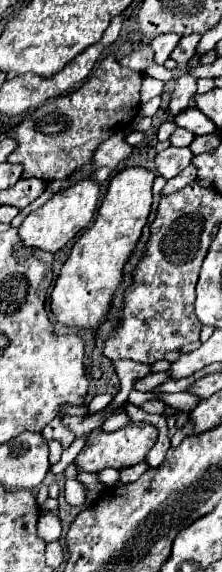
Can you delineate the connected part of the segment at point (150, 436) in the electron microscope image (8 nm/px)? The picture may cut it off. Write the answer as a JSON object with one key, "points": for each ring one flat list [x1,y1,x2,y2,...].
{"points":[[130,422,124,428,114,430,114,432,96,430,88,436,74,464,82,472,100,472,104,468,126,468,126,466,142,462,146,454,150,452,150,448,156,444,156,440,158,440,158,428,152,426,150,422]]}

